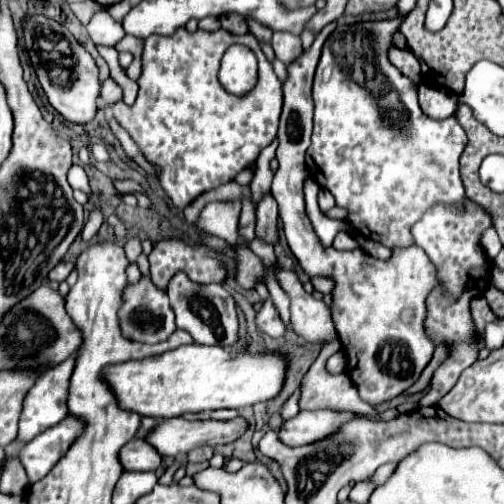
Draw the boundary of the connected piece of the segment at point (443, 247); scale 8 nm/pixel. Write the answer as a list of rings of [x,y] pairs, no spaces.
[[[469,204],[463,214],[455,212],[449,206],[433,206],[425,216],[411,228],[415,244],[421,246],[439,272],[439,288],[435,288],[427,298],[427,334],[435,344],[447,342],[451,346],[449,358],[435,370],[431,378],[431,390],[421,398],[419,406],[435,406],[457,382],[461,372],[477,360],[479,350],[485,346],[477,338],[469,302],[475,296],[481,296],[487,288],[489,278],[489,260],[479,248],[479,236],[485,228],[491,226],[491,216],[477,204]]]

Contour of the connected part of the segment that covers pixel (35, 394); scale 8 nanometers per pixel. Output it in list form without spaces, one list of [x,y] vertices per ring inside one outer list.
[[[75,354],[69,356],[67,362],[61,362],[59,366],[47,370],[43,376],[37,378],[37,382],[33,384],[33,388],[27,392],[27,396],[23,400],[17,440],[31,442],[35,436],[43,434],[51,426],[57,426],[67,416],[67,404],[65,402],[67,402],[67,390],[69,390],[69,378],[73,372],[73,364],[75,364]]]

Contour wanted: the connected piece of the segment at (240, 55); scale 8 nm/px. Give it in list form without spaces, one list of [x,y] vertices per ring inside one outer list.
[[[231,46],[219,70],[219,82],[231,94],[247,94],[257,82],[257,58],[247,46]]]

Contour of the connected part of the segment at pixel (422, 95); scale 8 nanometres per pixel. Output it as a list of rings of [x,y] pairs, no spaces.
[[[421,84],[419,86],[419,104],[427,116],[441,120],[441,118],[449,118],[451,114],[455,114],[459,98],[443,88],[429,88],[429,86]]]

